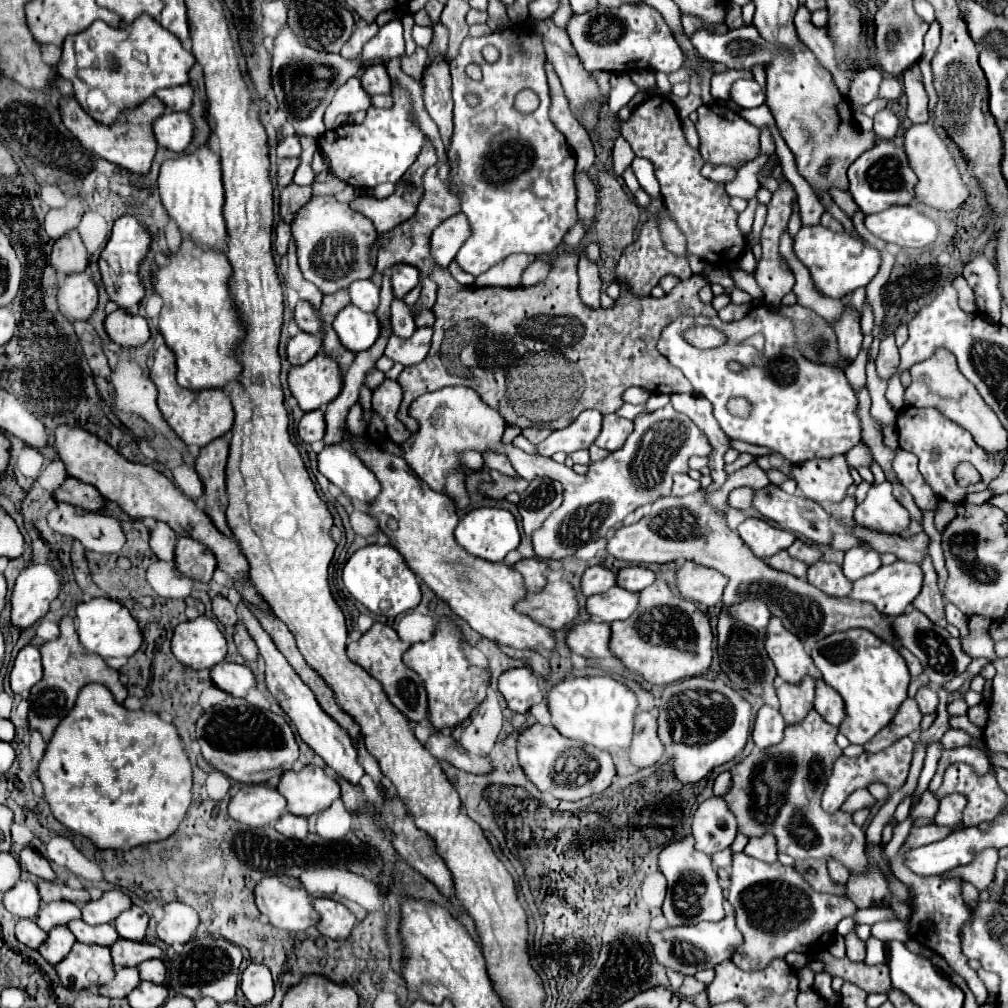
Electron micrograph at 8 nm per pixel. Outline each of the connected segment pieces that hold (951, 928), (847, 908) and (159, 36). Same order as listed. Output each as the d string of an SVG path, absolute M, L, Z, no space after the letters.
M928 824L928 826L922 826L922 828L912 828L908 838L906 838L906 842L898 850L898 854L890 860L890 868L898 876L898 880L902 880L910 888L910 906L912 906L912 912L910 912L910 918L908 918L910 936L912 936L912 922L914 922L914 924L918 924L918 930L920 930L918 942L922 946L930 948L932 952L936 952L938 956L942 956L948 962L948 966L966 980L968 988L976 996L978 1006L982 1006L988 1000L988 990L986 990L984 982L978 978L978 974L968 966L968 958L962 954L962 944L960 944L960 930L972 918L972 912L970 912L970 908L966 906L966 902L962 898L962 884L964 884L964 880L958 878L958 876L952 876L952 878L918 876L918 874L910 872L910 868L906 868L906 862L904 862L904 854L906 852L910 852L910 850L914 850L918 846L942 840L950 832L952 832L952 828L942 828L942 826L936 826L936 824Z
M744 852L732 854L728 902L734 906L736 926L744 936L744 942L734 950L734 956L732 956L732 962L742 970L764 968L770 960L784 958L788 952L812 954L816 948L828 946L828 940L832 940L836 932L836 924L842 918L852 916L856 912L856 906L850 900L816 894L792 866L782 866L780 862L774 862L774 864L758 862L756 858L746 856Z
M140 16L126 30L110 28L102 20L96 20L84 32L68 36L56 68L72 84L80 106L94 120L110 126L120 114L154 96L156 90L186 84L194 62L192 52L184 50L174 34L166 32L154 18Z

